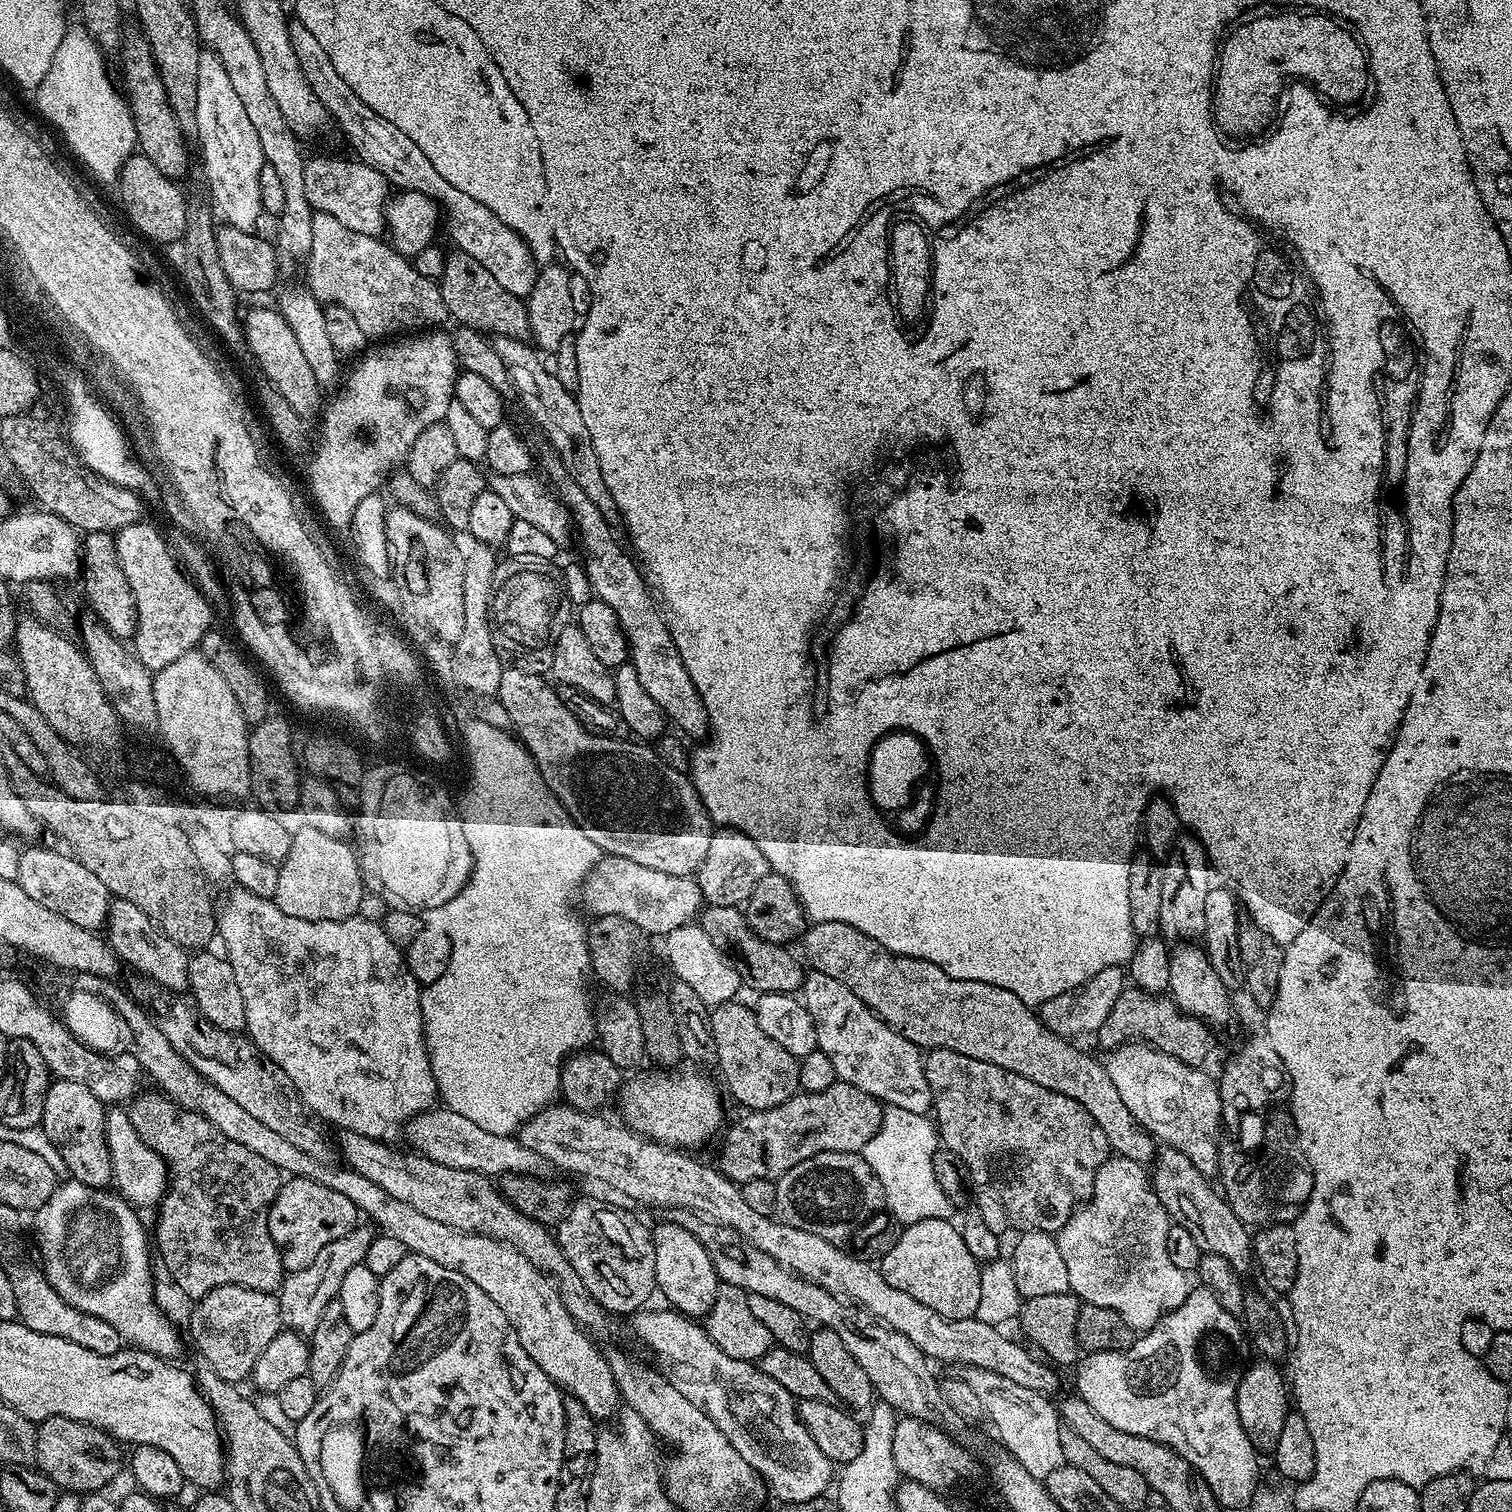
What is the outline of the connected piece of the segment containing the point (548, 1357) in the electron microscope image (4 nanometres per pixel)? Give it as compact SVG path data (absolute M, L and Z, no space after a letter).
M112 992L107 994L106 1001L119 1019L125 1043L123 1051L138 1060L143 1075L148 1075L157 1084L155 1087L173 1104L206 1117L219 1132L226 1134L226 1138L246 1146L246 1150L254 1150L254 1154L266 1158L266 1162L279 1168L281 1173L301 1180L313 1180L330 1190L338 1190L338 1194L346 1194L346 1198L354 1202L357 1213L364 1215L365 1212L383 1235L398 1238L398 1242L402 1242L409 1253L430 1258L430 1262L438 1262L438 1266L446 1266L446 1270L454 1270L474 1282L474 1286L478 1286L478 1290L482 1290L482 1294L486 1294L486 1298L490 1298L490 1302L494 1302L498 1310L506 1314L526 1354L530 1354L532 1361L552 1379L557 1388L580 1402L589 1416L597 1421L615 1414L616 1404L621 1403L621 1398L608 1369L607 1359L593 1348L587 1340L589 1337L566 1310L555 1284L533 1267L525 1256L501 1240L480 1236L476 1232L454 1230L454 1226L442 1226L442 1222L426 1218L426 1214L414 1210L414 1206L406 1206L406 1202L390 1198L382 1186L374 1186L370 1178L362 1178L362 1174L353 1168L335 1168L329 1162L316 1160L310 1154L298 1150L286 1142L286 1138L274 1134L274 1130L258 1122L258 1118L242 1110L242 1106L238 1106L218 1086L201 1076L199 1070L167 1041L159 1027L153 1021L151 1024L128 997L120 992Z

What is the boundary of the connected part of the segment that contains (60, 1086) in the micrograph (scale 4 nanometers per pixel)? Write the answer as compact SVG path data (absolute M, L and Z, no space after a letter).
M53 1079L48 1085L48 1093L44 1095L39 1122L42 1133L61 1156L67 1175L91 1188L103 1189L112 1175L108 1145L104 1141L105 1111L105 1105L99 1098L80 1082Z

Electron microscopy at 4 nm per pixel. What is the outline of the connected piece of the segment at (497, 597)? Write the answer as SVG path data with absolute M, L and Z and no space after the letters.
M508 556L497 563L492 583L490 619L499 635L501 632L506 639L525 644L528 648L549 643L553 635L552 623L560 612L560 600L562 602L562 572L556 566L551 560L521 556Z

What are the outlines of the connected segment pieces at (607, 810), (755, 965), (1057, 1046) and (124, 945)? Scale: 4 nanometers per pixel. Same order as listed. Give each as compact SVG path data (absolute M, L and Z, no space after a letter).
M505 667L502 674L502 682L496 691L500 704L506 710L508 715L508 723L511 731L517 740L524 745L524 749L536 764L536 769L540 771L540 777L544 780L544 784L552 791L553 796L562 807L566 810L566 814L576 823L582 830L582 834L586 834L586 838L590 838L590 842L594 842L594 846L598 846L601 853L610 856L621 856L622 858L630 858L630 862L638 862L638 866L646 866L650 870L662 870L662 874L674 874L675 876L692 876L698 870L698 866L702 862L702 858L706 858L706 849L710 847L710 838L714 831L714 825L708 817L708 812L704 809L704 804L700 801L700 796L696 793L691 779L685 773L678 770L670 770L670 766L666 766L656 756L655 751L647 743L633 742L631 739L620 740L616 736L596 736L592 732L588 732L578 722L578 718L574 718L574 714L570 714L570 710L566 710L566 706L560 704L560 699L556 694L556 688L548 685L540 676L535 676L532 672L527 672L524 668Z
M709 904L699 913L698 923L710 938L710 942L714 942L714 946L731 960L740 974L741 981L747 987L749 984L753 988L753 993L799 993L800 986L804 983L805 969L802 970L796 965L795 958L788 953L789 949L785 945L758 938L758 934L754 934L754 930L748 925L748 919L744 917L740 908Z
M846 922L812 924L803 933L803 944L804 952L815 971L830 974L830 978L838 978L838 982L851 990L872 1013L886 1021L893 1030L902 1033L917 1048L949 1048L958 1054L966 1054L966 1058L978 1058L982 1062L1002 1066L1014 1074L1022 1074L1022 1078L1030 1078L1030 1082L1038 1082L1038 1086L1046 1086L1046 1090L1066 1094L1066 1098L1074 1098L1074 1102L1078 1102L1078 1106L1085 1108L1090 1118L1102 1126L1102 1134L1106 1134L1109 1149L1119 1159L1145 1166L1153 1163L1158 1152L1157 1141L1148 1135L1141 1124L1136 1123L1130 1110L1126 1110L1103 1063L1099 1059L1096 1061L1088 1052L1079 1052L1071 1039L1064 1039L1049 1031L1039 1015L1024 1004L1018 994L1010 994L1010 990L1002 990L1002 986L990 986L990 982L950 978L941 968L925 960L895 956L893 952L878 946L878 942L866 938L866 934L846 926Z
M116 898L109 903L106 939L117 961L124 963L125 960L134 971L141 972L158 987L168 992L182 993L187 989L189 953L180 944L166 938L166 934L162 934L156 923L146 918L146 914L142 914L134 902Z

